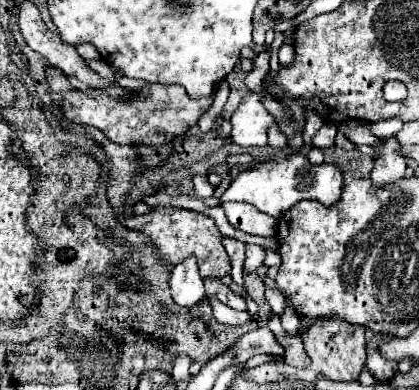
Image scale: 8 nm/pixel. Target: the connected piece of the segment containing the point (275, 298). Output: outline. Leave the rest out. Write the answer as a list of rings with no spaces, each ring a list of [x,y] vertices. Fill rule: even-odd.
[[[271,286],[265,288],[265,298],[267,298],[269,306],[271,306],[277,314],[281,314],[281,310],[283,310],[285,304],[287,304],[287,300],[283,298],[283,294],[281,294],[277,288],[271,288]]]

